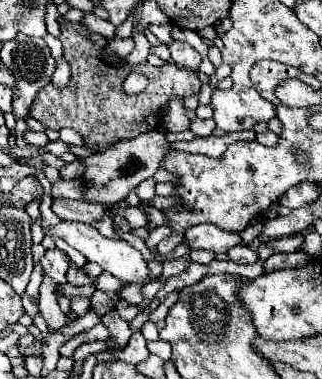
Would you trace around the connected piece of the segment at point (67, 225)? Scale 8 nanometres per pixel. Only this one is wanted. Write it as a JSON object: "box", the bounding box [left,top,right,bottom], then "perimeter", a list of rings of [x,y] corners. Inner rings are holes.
{"box":[49,221,149,283],"perimeter":[[[59,221],[55,225],[49,227],[49,233],[55,237],[61,237],[65,243],[69,243],[73,249],[81,251],[85,255],[87,261],[93,261],[97,265],[101,265],[105,271],[109,271],[111,275],[119,277],[121,281],[129,281],[129,283],[147,283],[149,281],[149,269],[147,269],[147,261],[141,257],[141,253],[131,247],[127,241],[115,241],[115,239],[107,239],[103,237],[95,227],[85,225],[81,221]]]}

